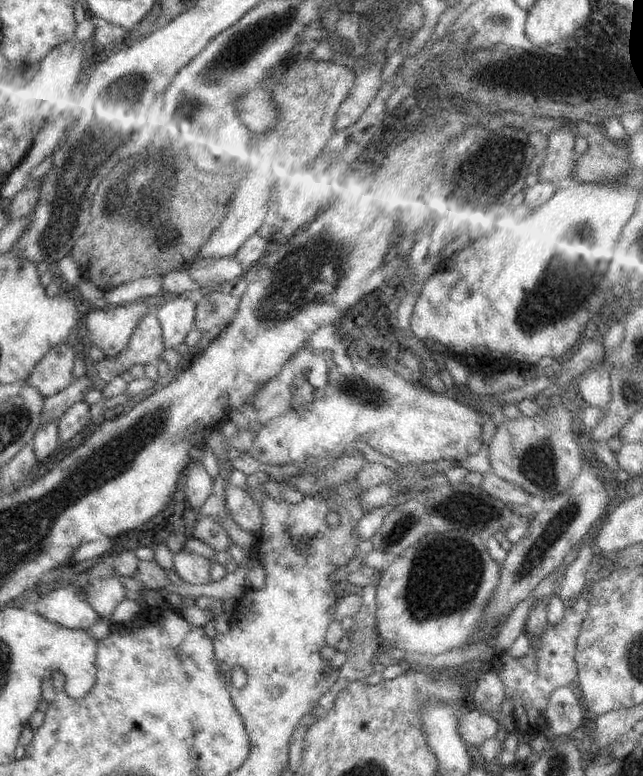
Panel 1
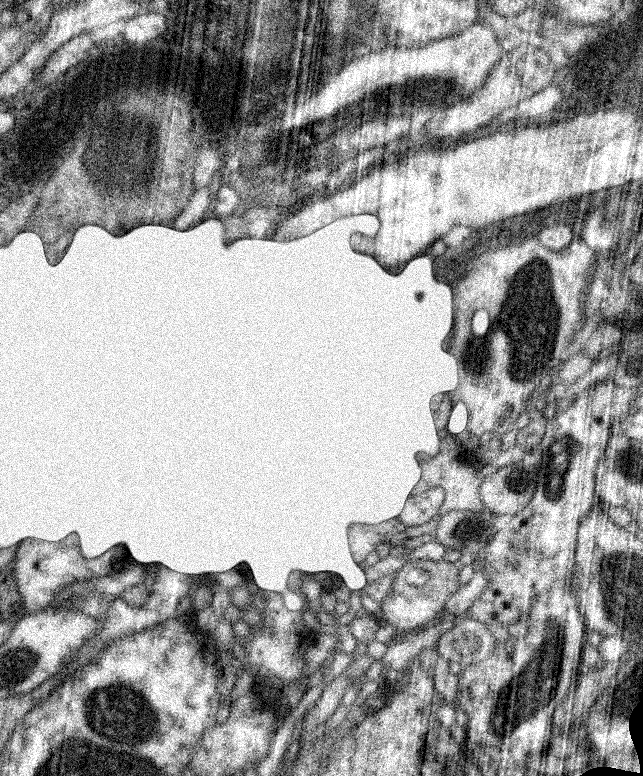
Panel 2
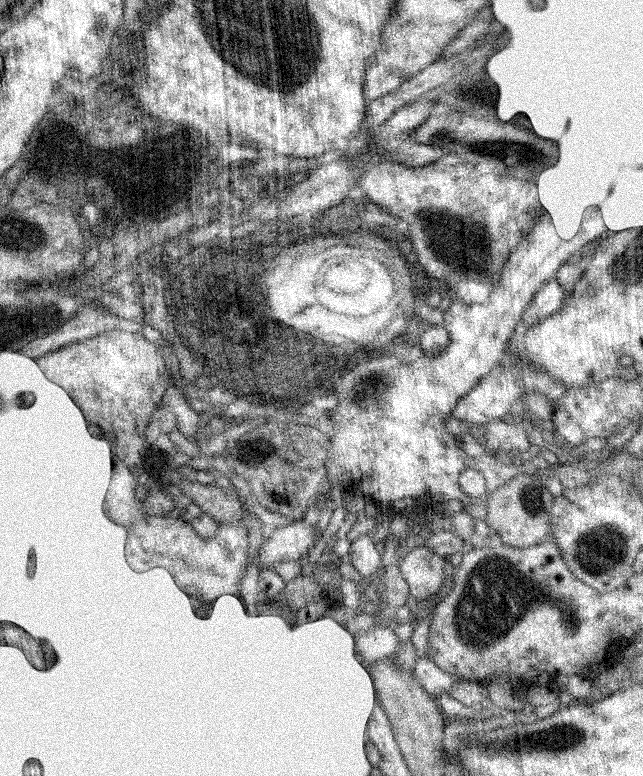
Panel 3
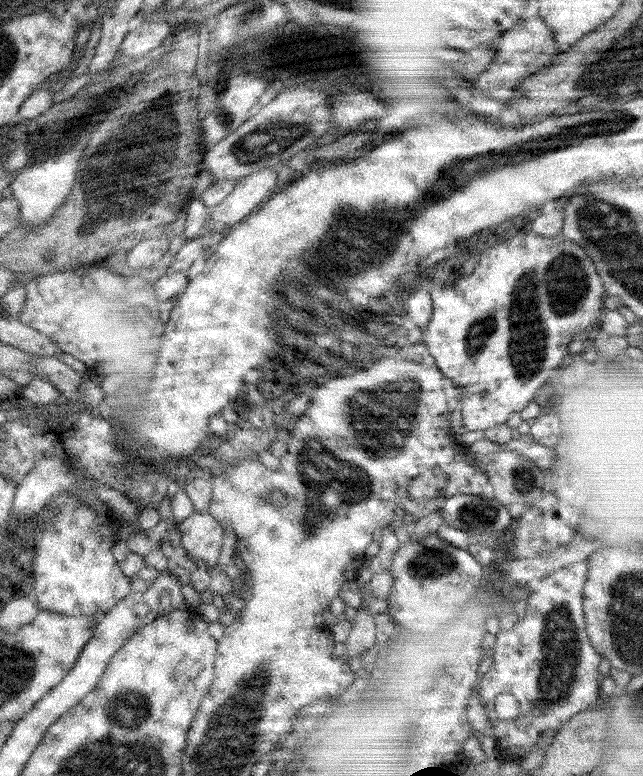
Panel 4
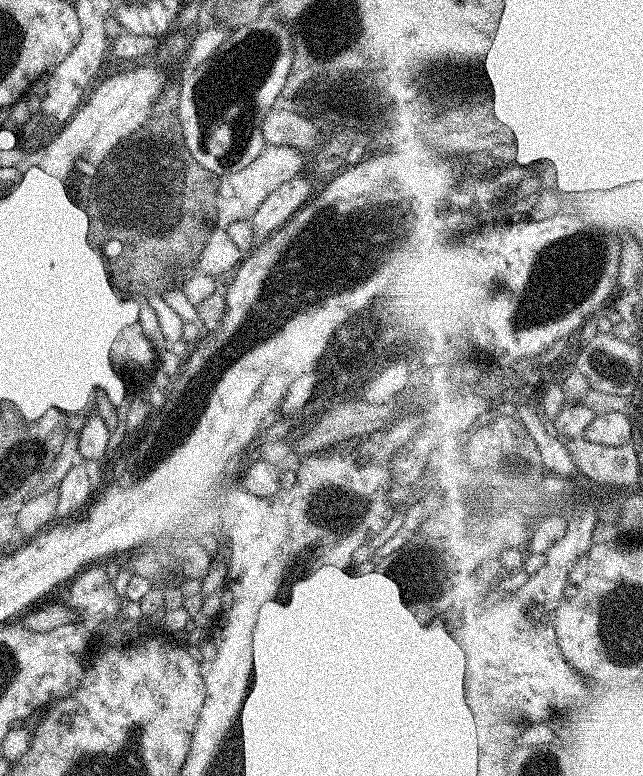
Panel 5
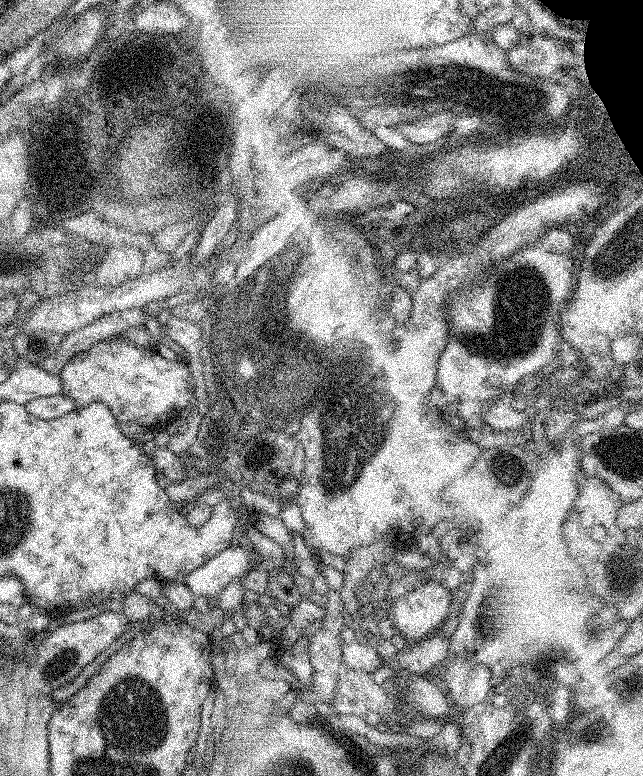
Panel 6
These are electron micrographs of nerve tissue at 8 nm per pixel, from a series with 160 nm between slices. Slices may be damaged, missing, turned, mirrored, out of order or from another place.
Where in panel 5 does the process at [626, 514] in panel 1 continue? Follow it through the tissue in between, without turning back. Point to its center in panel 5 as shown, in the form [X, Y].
[515, 654]

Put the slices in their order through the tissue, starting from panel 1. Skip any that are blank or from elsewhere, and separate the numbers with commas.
1, 5, 4, 2, 6, 3

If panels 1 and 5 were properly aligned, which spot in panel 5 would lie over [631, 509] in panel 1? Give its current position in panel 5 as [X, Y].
[592, 484]

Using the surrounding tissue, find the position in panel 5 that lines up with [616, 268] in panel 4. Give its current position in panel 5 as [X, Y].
[619, 261]

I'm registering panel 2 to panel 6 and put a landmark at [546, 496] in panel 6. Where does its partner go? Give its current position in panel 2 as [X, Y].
[552, 504]

